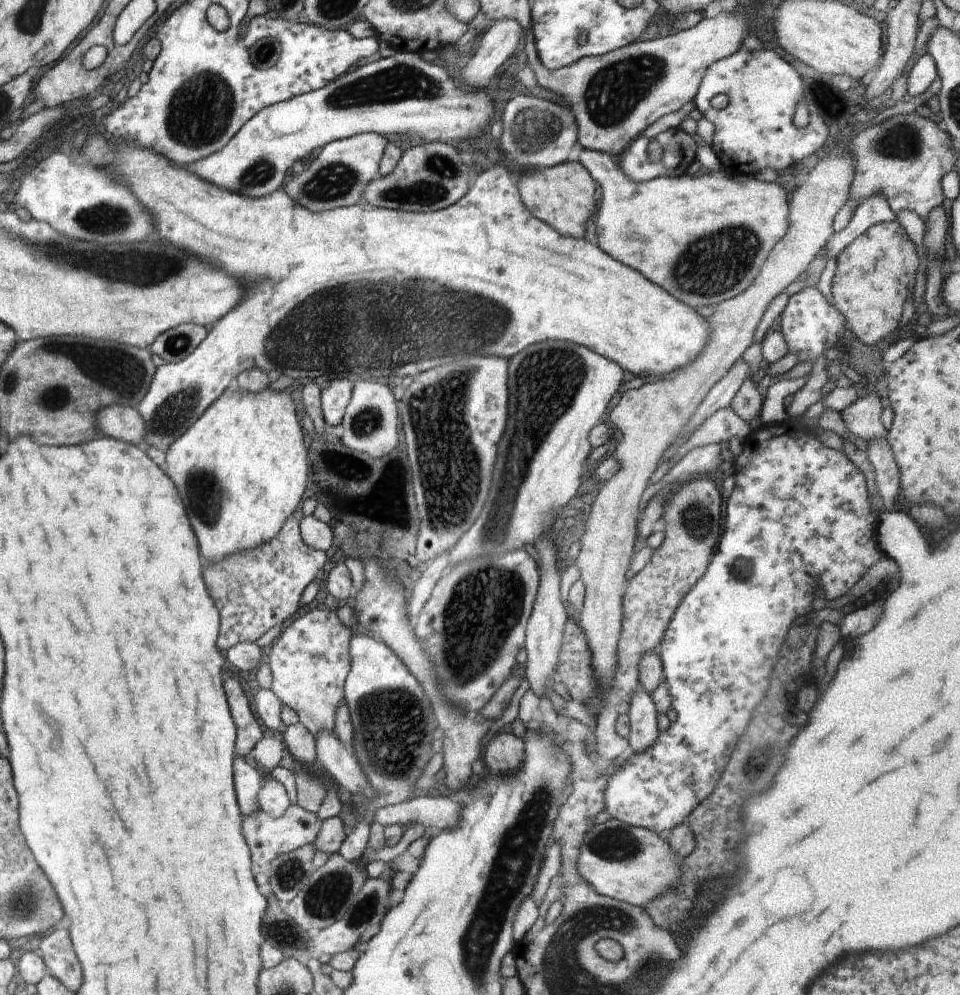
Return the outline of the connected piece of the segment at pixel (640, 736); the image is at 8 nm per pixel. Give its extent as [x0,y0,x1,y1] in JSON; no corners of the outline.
[627,684,659,753]

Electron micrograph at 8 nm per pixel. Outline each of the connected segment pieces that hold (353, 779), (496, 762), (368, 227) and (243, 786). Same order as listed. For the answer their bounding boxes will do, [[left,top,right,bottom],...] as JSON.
[[315,730,369,794],[484,731,524,775],[81,134,712,452],[234,758,265,818]]

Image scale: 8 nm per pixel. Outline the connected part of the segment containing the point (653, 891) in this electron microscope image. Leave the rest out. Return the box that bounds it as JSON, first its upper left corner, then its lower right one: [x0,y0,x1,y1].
[577,819,682,908]

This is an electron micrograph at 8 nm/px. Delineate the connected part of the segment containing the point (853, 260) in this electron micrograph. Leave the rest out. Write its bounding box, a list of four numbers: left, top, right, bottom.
[833,219,919,345]

